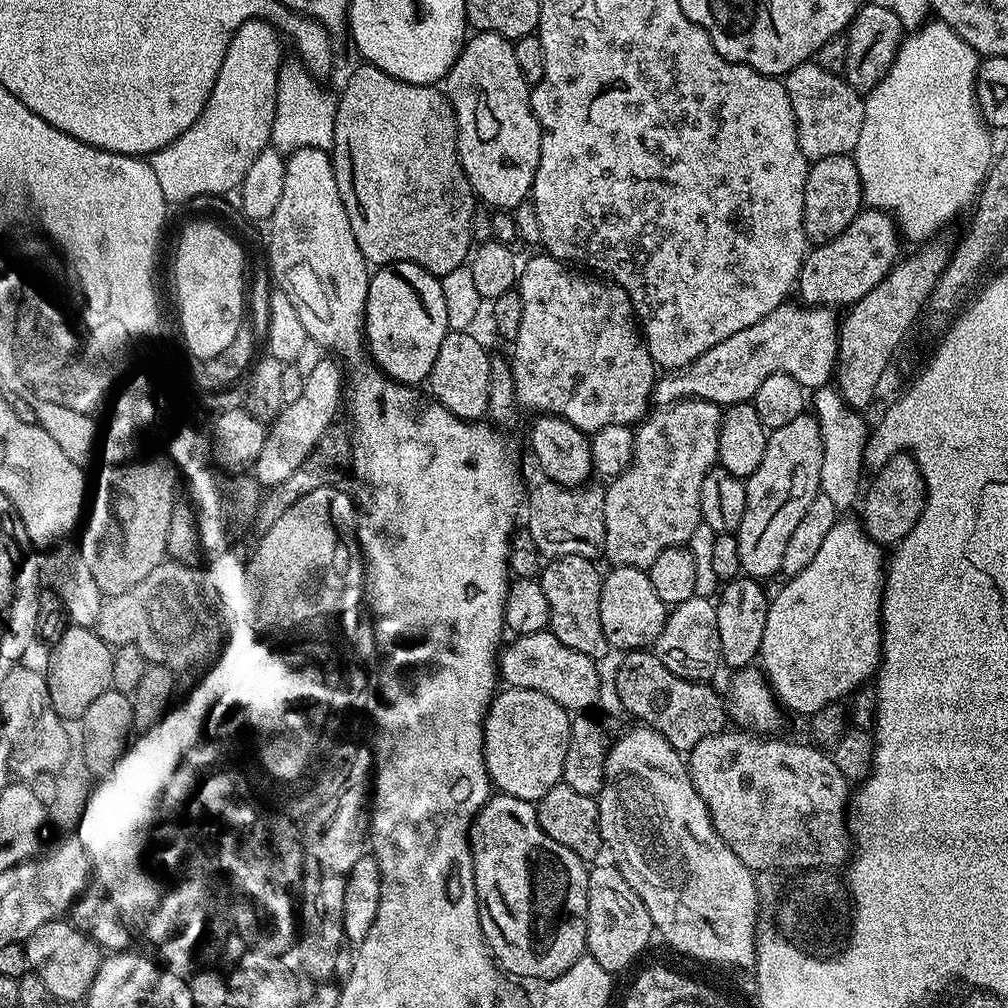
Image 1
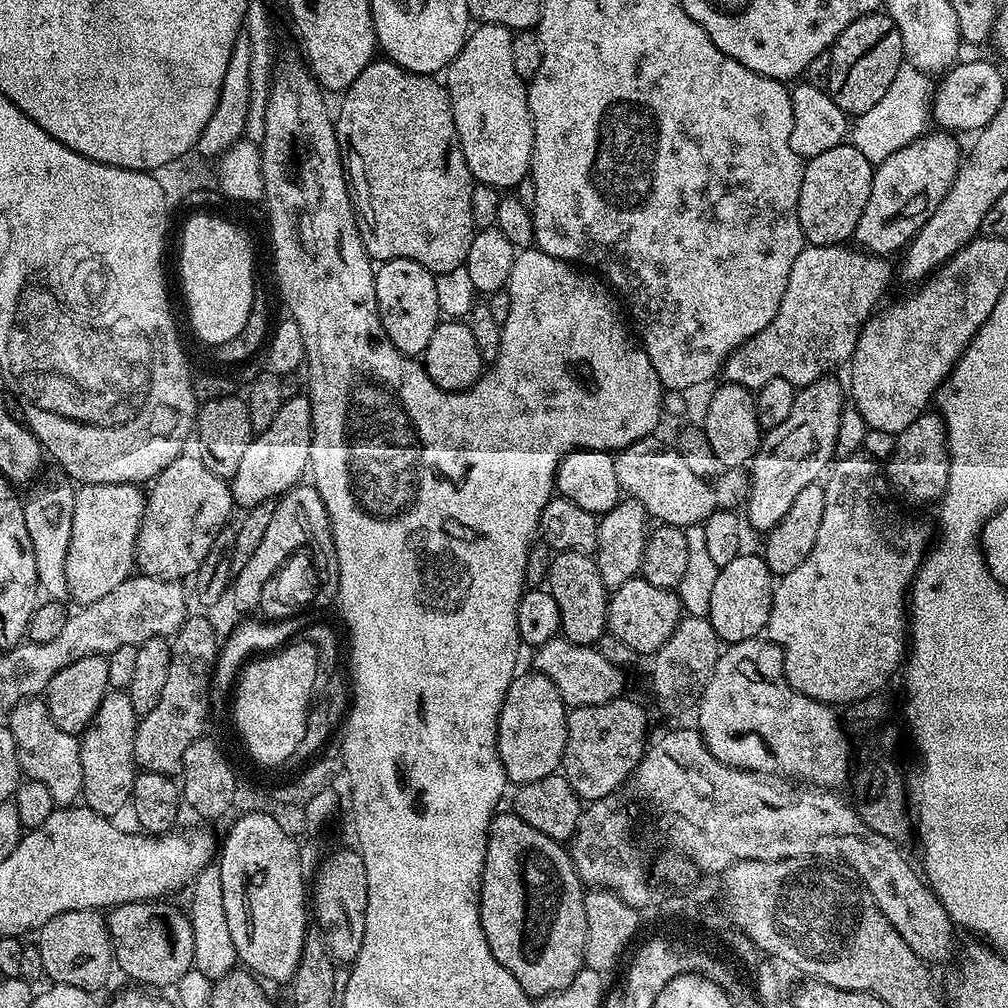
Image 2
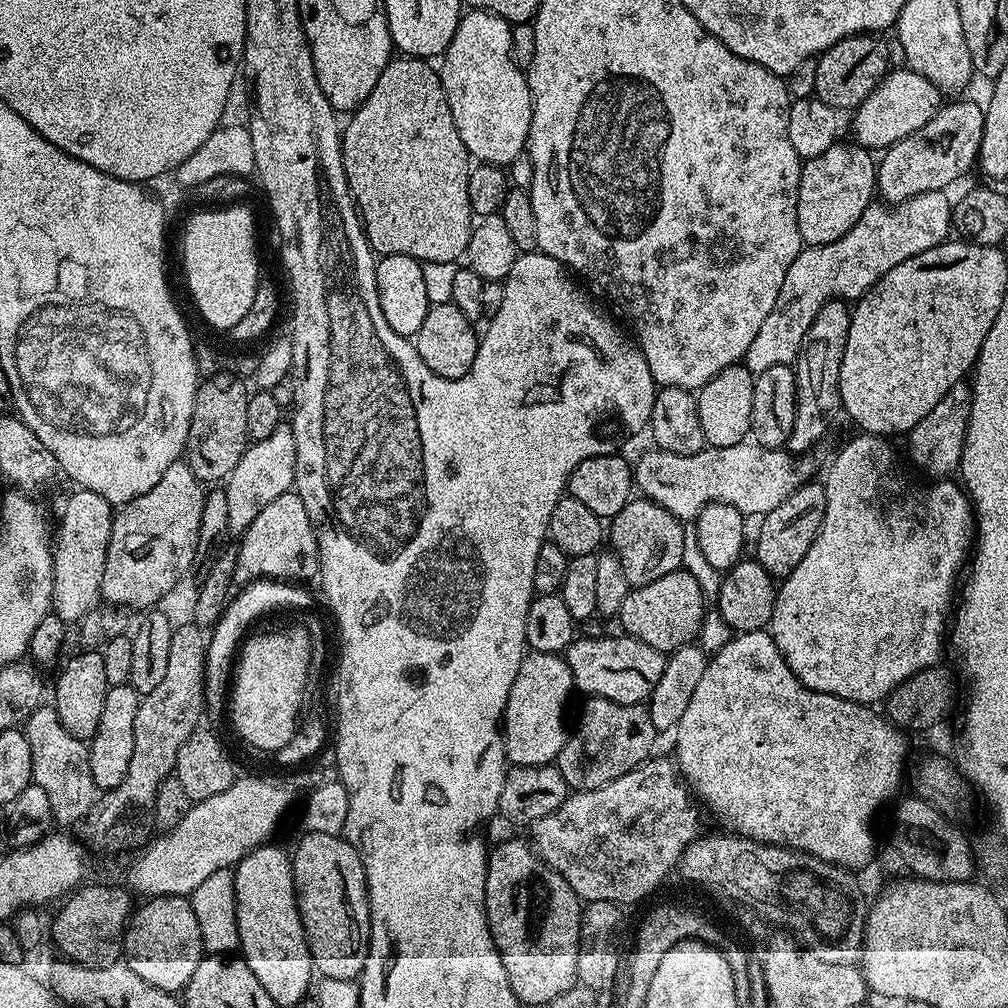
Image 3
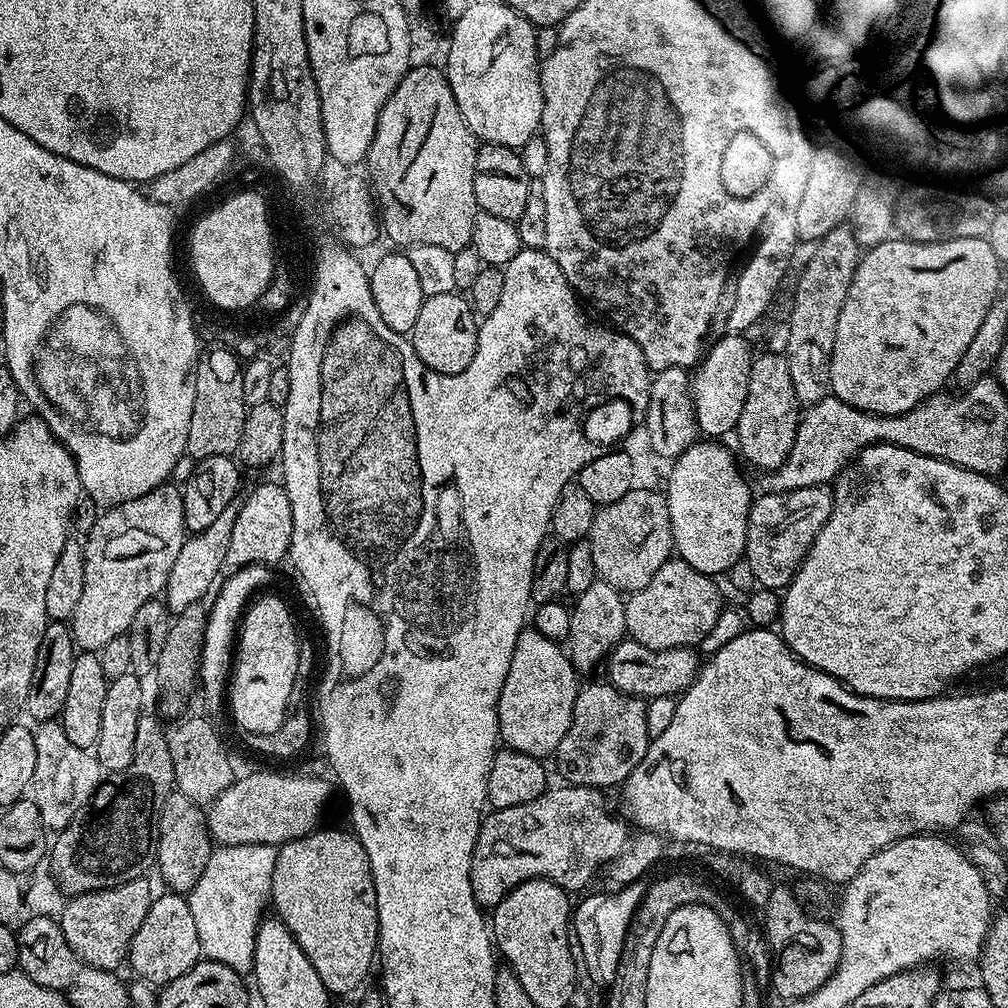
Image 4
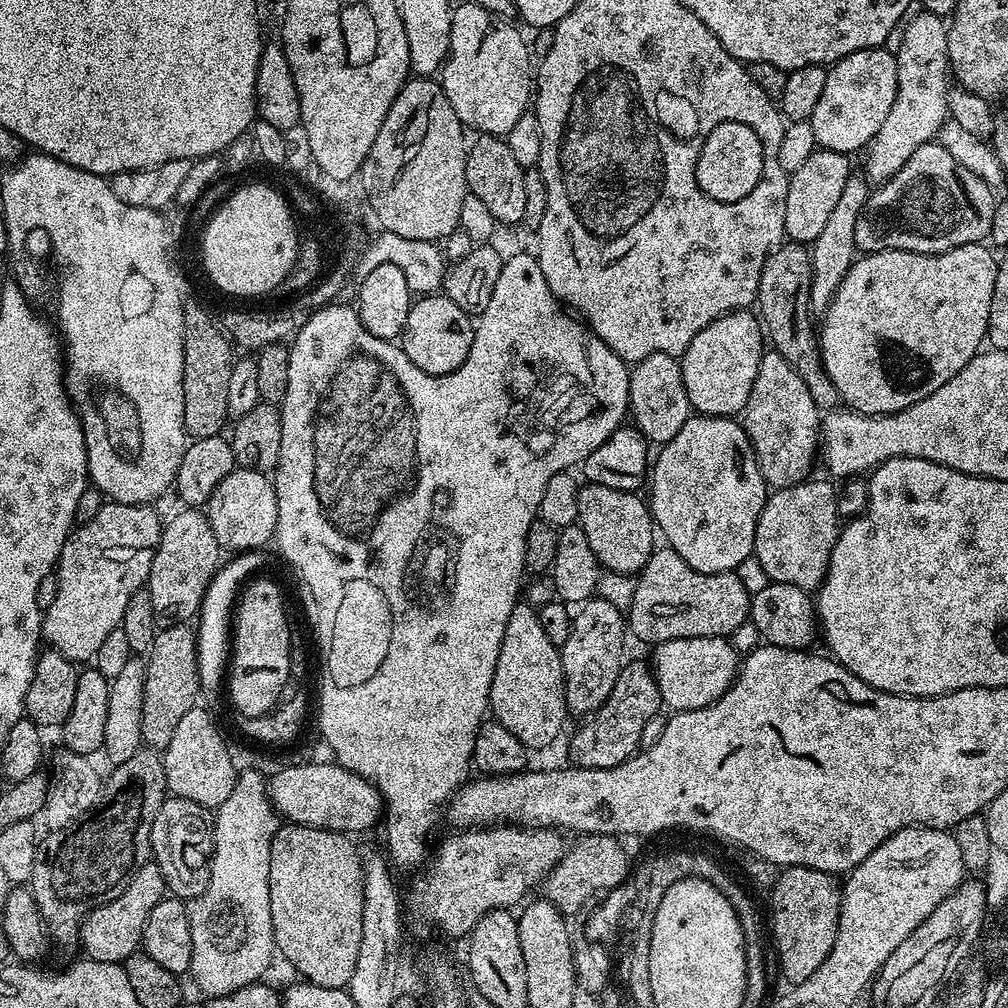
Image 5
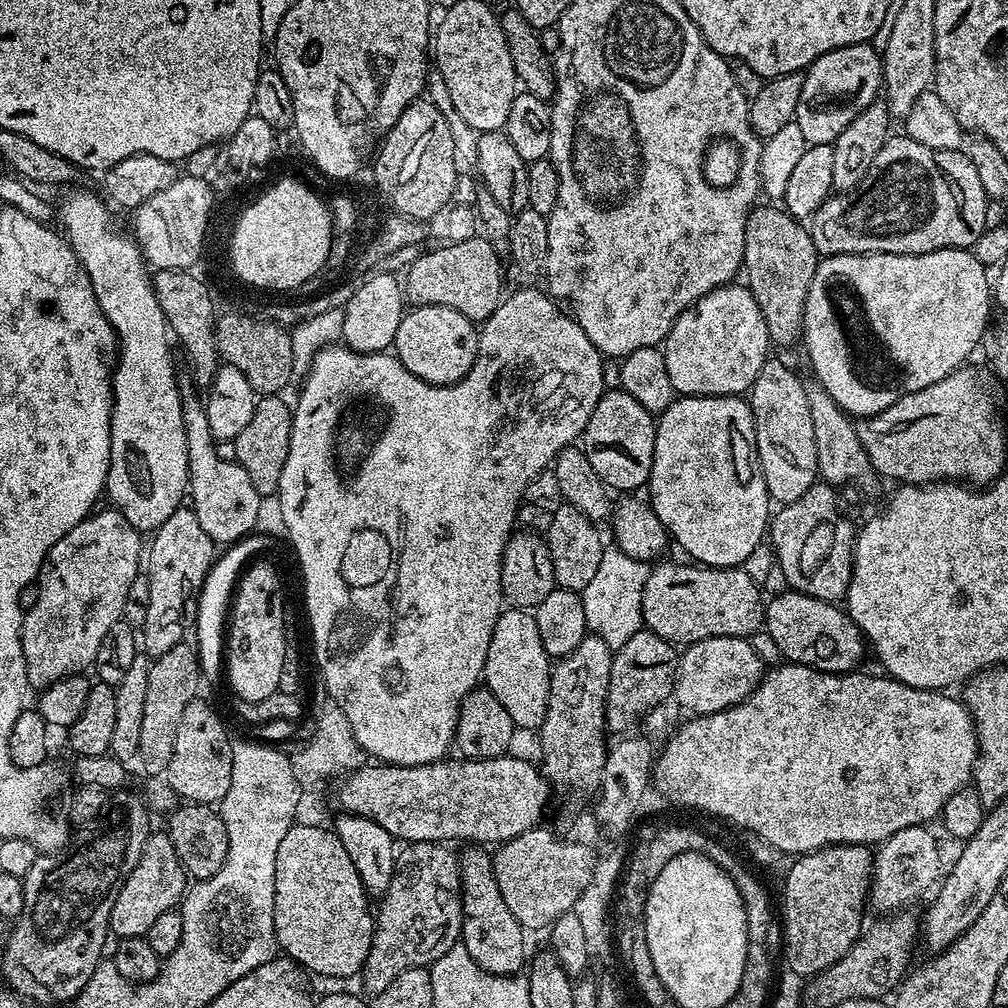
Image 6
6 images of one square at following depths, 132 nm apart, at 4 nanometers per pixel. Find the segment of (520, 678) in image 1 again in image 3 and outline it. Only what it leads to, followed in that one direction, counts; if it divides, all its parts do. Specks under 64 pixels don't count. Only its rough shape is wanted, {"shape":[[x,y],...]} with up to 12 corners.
{"shape":[[630,635],[577,638],[577,693],[619,704],[652,695],[665,653]]}

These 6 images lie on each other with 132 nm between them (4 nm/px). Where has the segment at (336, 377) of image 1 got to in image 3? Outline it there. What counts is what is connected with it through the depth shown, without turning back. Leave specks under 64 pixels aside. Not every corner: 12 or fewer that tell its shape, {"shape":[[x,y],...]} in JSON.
{"shape":[[292,425],[249,443],[226,481],[228,532],[296,482]]}

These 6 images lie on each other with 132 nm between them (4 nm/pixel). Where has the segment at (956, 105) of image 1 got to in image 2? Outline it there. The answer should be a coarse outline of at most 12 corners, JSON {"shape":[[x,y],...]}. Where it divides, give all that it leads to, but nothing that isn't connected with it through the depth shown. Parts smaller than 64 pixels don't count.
{"shape":[[905,66],[855,117],[850,142],[873,166],[930,128],[934,84]]}

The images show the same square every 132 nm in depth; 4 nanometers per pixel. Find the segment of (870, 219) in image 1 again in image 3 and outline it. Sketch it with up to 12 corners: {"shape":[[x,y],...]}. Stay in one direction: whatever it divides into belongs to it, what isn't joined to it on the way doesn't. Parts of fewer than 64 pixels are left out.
{"shape":[[945,103],[879,157],[888,204],[943,193],[980,159],[985,109]]}

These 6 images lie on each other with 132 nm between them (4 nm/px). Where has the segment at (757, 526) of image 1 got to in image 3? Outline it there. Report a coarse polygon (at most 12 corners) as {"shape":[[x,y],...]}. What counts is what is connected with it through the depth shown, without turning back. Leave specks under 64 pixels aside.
{"shape":[[818,310],[796,357],[796,413],[786,445],[808,454],[840,406],[852,313]]}

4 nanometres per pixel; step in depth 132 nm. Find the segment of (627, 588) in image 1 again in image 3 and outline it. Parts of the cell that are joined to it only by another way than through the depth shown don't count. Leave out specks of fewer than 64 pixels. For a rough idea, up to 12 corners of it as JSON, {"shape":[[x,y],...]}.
{"shape":[[685,570],[622,602],[635,640],[671,654],[697,638],[704,592]]}

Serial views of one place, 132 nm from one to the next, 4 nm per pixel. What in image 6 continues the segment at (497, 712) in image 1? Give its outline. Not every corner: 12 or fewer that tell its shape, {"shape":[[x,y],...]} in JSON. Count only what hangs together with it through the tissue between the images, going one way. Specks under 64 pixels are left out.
{"shape":[[501,611],[483,683],[539,730],[553,661],[531,611]]}

